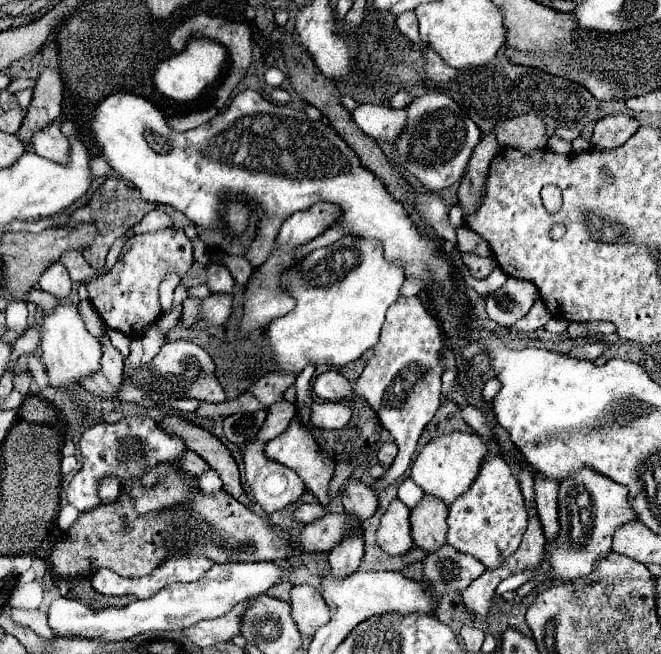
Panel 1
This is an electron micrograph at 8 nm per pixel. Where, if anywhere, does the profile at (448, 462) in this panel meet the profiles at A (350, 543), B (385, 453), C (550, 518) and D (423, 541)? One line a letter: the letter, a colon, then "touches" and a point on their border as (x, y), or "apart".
A: apart
B: apart
C: apart
D: touches (438, 498)

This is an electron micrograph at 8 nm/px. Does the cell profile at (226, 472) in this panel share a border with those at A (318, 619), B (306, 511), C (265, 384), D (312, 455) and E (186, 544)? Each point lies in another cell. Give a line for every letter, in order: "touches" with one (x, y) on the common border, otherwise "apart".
A: apart
B: apart
C: apart
D: apart
E: touches (235, 499)

